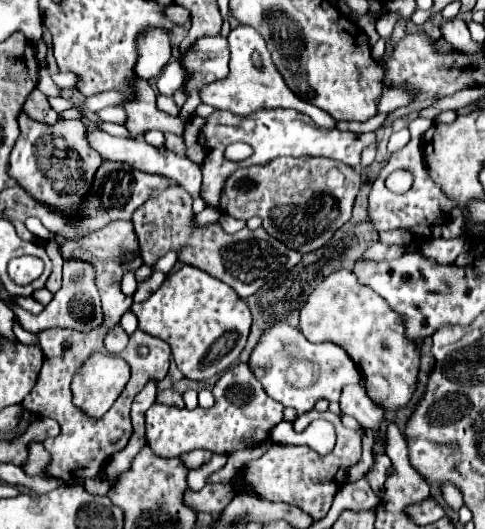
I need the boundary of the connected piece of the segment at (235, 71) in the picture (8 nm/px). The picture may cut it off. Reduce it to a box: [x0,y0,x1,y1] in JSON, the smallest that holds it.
[200,25,336,127]

